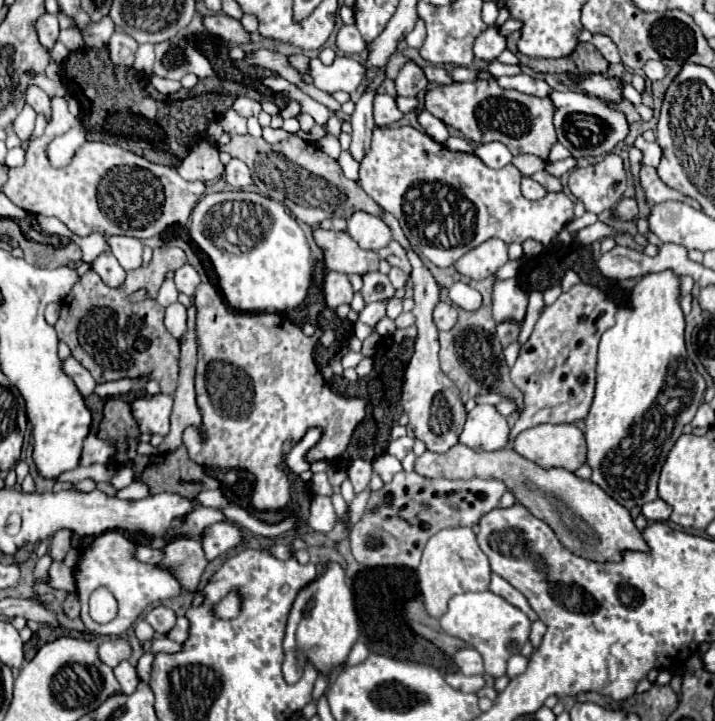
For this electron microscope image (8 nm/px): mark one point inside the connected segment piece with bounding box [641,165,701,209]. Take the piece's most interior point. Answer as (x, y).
(656, 191)

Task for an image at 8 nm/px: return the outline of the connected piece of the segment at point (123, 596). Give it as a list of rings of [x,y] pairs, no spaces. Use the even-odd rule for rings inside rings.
[[[113,531],[113,539],[95,539],[93,545],[87,551],[83,551],[81,561],[75,567],[77,593],[79,593],[79,603],[81,603],[81,619],[89,631],[105,631],[105,633],[93,633],[93,635],[117,637],[125,633],[149,605],[159,603],[163,599],[171,599],[183,591],[183,587],[177,583],[177,579],[169,571],[161,571],[155,565],[143,565],[135,561],[133,551],[135,551],[135,545],[129,539],[125,539],[123,533]],[[101,585],[105,585],[119,603],[117,617],[105,625],[95,623],[89,615],[89,595]]]

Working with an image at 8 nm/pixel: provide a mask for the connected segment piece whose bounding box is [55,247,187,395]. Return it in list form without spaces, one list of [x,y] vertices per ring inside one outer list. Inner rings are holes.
[[[157,247],[147,267],[127,271],[123,287],[105,287],[95,271],[87,271],[73,287],[69,297],[61,303],[61,315],[55,323],[59,341],[65,341],[71,355],[93,375],[95,381],[113,381],[121,377],[149,377],[159,381],[161,393],[171,395],[177,387],[177,363],[179,341],[165,329],[165,307],[155,301],[155,295],[169,269],[181,267],[187,261],[179,247]],[[139,287],[149,291],[149,299],[141,303],[129,303],[127,295]]]

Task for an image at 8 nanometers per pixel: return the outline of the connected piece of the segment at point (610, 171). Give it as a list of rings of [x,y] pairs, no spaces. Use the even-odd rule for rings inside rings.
[[[609,153],[589,167],[575,167],[569,173],[571,193],[585,203],[587,211],[597,215],[613,207],[623,197],[625,187],[627,173],[617,153]]]

